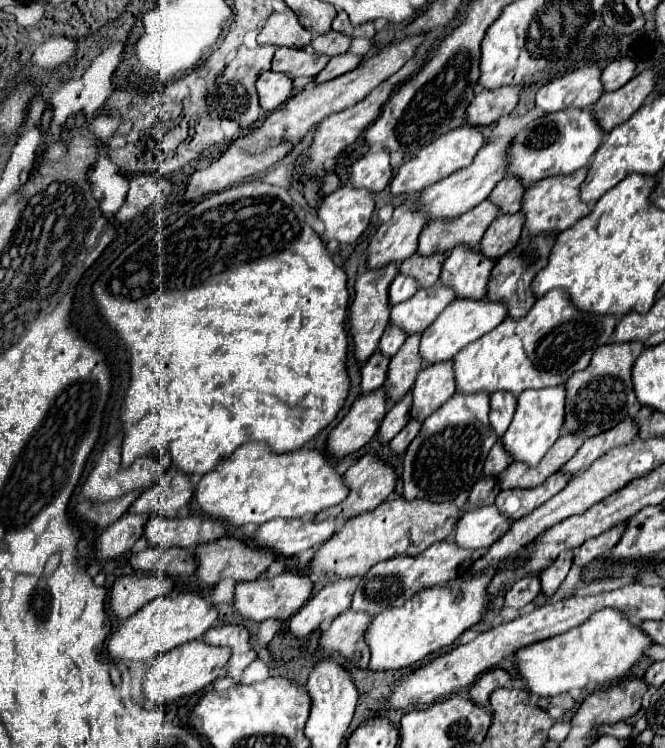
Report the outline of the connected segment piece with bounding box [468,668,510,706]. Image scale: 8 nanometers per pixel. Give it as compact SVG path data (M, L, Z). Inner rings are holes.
M500 668L488 670L486 674L482 674L482 676L474 682L474 686L470 686L468 696L470 696L470 700L472 700L474 704L478 704L478 706L488 706L490 694L492 694L496 688L506 686L508 680L510 680L510 674L508 674L506 670L500 670Z

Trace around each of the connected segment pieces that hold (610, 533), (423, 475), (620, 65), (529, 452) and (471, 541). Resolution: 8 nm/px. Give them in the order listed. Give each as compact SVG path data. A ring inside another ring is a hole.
M620 522L618 526L602 532L600 536L586 540L586 542L576 550L574 564L576 564L576 566L586 566L586 564L594 562L596 558L604 556L606 552L610 552L610 550L620 542L620 538L622 538L622 534L624 534L624 526L626 526L626 522Z
M454 394L424 420L422 430L404 454L404 498L432 502L456 500L462 492L470 490L478 478L482 478L484 460L492 444L498 440L488 422L488 404L488 394L470 394L470 398Z
M620 58L610 62L602 72L604 90L606 92L618 90L622 84L626 84L634 76L634 70L636 70L636 64L630 58Z
M554 386L546 390L526 390L526 394L518 396L518 406L514 420L506 434L502 436L502 442L506 450L514 456L514 460L528 462L530 466L536 466L542 456L548 452L548 448L560 438L562 430L562 418L564 418L564 406L566 406L566 388Z
M494 504L468 510L456 526L454 542L464 548L488 548L510 530L510 518L502 516Z

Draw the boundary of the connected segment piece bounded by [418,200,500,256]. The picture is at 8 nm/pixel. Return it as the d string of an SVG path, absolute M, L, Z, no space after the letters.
M490 200L480 202L470 210L470 214L462 214L462 218L454 218L454 222L430 222L422 234L418 252L428 256L436 252L450 252L458 244L478 246L484 232L498 216L498 206Z

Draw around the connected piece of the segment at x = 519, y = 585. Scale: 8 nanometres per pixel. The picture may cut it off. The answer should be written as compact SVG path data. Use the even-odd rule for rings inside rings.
M530 574L514 582L506 594L504 594L504 606L512 606L516 610L522 610L528 602L532 602L540 594L540 576Z

